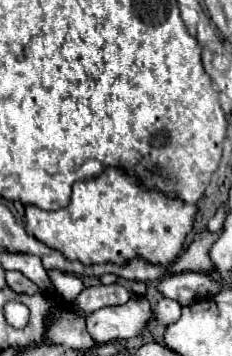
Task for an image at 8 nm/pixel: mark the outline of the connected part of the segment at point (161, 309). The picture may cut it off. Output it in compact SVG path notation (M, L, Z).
M160 298L152 306L152 314L160 326L170 326L180 318L180 306L178 306L178 302L174 302L170 298Z

